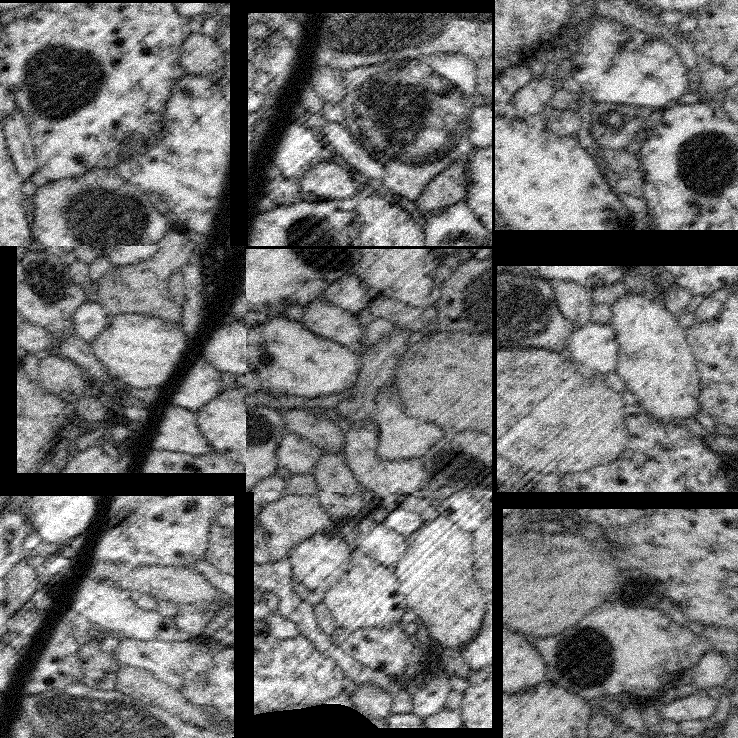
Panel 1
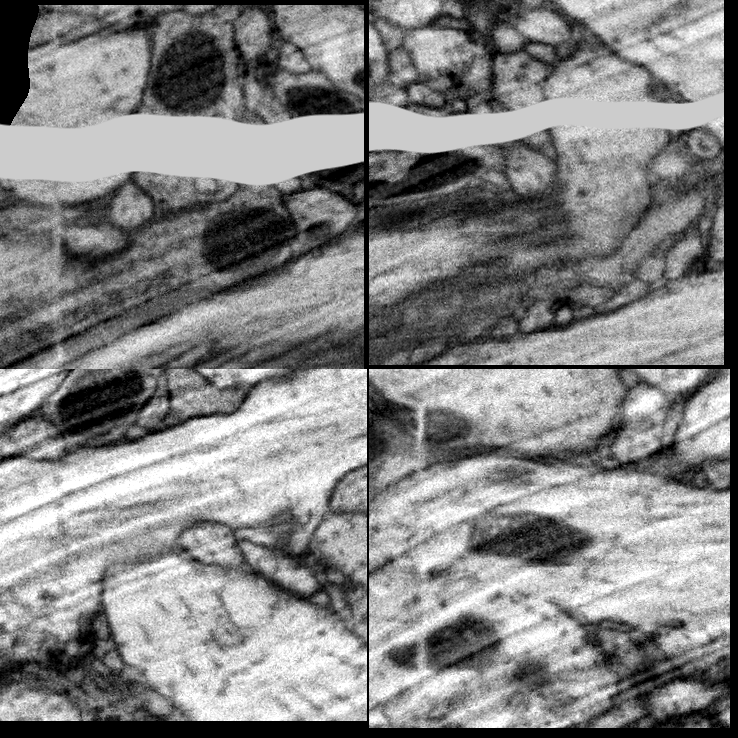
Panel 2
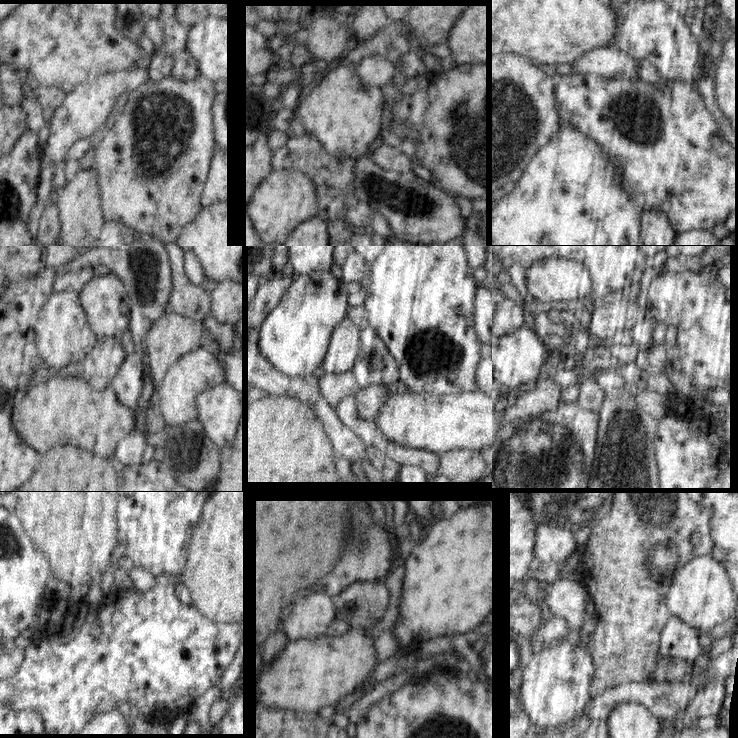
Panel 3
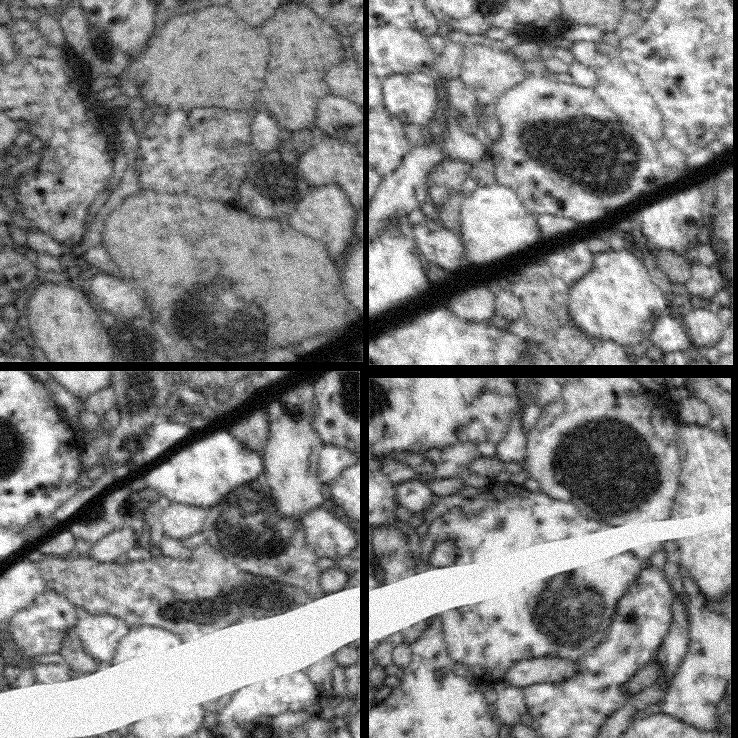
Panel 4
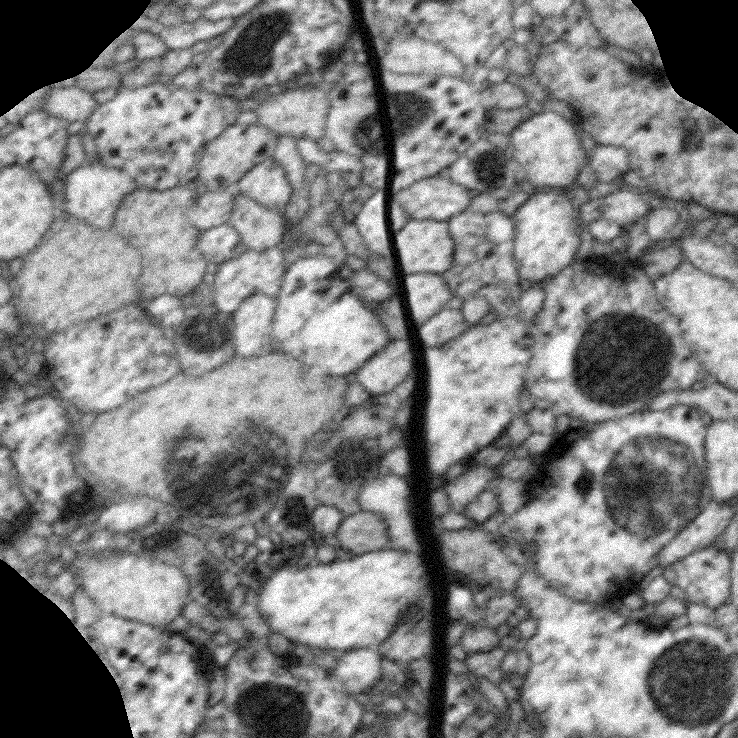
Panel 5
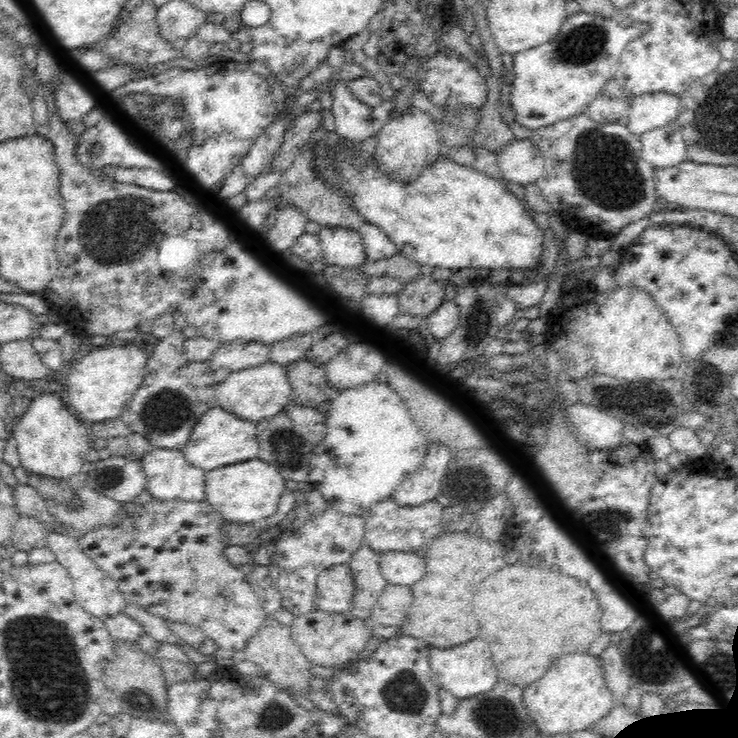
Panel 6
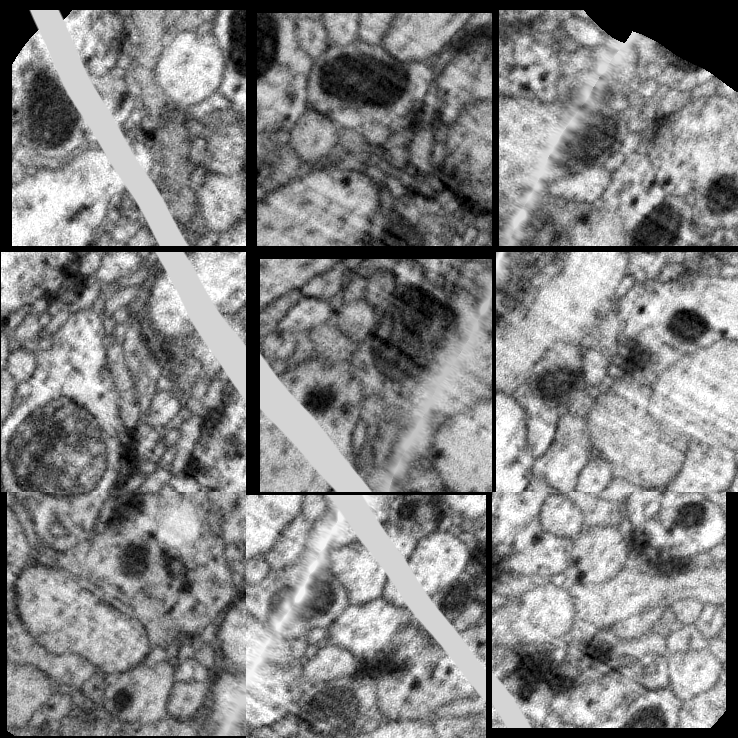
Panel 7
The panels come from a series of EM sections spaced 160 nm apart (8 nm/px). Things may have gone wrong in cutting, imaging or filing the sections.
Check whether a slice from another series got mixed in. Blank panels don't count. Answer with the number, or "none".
2

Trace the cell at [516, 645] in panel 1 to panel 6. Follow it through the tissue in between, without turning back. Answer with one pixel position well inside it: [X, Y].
[467, 670]

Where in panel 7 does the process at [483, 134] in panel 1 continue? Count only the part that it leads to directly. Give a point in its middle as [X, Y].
[313, 136]

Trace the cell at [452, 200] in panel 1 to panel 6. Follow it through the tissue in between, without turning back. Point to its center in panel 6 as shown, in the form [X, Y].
[421, 298]

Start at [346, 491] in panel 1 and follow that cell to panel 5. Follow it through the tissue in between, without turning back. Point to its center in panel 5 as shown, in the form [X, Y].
[260, 228]

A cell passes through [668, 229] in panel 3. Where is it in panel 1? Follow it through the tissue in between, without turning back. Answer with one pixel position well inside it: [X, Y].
[202, 54]

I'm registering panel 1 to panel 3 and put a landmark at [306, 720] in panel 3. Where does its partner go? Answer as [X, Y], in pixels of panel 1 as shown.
[700, 341]

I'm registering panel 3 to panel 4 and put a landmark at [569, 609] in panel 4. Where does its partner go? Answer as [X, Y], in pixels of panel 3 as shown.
[602, 174]

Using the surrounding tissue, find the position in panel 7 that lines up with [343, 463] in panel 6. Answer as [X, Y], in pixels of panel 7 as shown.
[486, 480]

